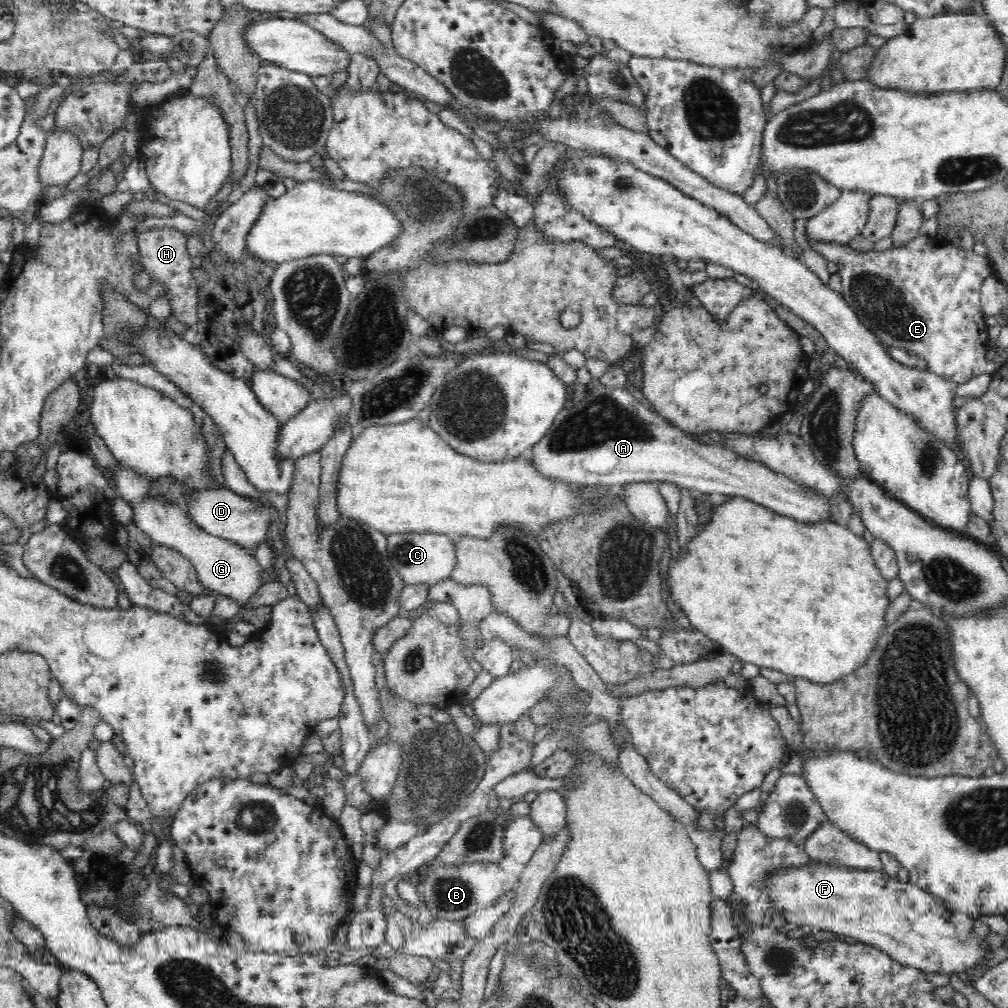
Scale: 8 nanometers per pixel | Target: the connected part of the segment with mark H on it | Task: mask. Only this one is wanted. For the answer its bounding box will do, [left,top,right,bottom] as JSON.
[138,227,199,329]

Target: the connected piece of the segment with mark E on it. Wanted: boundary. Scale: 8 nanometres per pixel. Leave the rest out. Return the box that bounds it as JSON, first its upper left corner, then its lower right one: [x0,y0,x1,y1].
[810,233,998,386]

